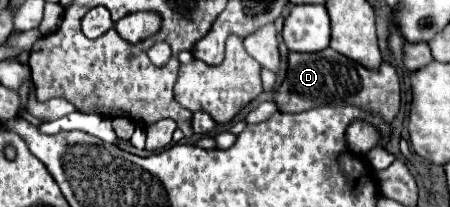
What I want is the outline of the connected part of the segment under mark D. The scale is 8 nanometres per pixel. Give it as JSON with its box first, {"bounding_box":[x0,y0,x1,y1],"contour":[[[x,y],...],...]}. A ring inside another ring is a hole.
{"bounding_box":[274,48,400,122],"contour":[[[332,48],[312,54],[288,52],[288,72],[274,96],[274,104],[280,112],[304,112],[316,106],[352,104],[370,112],[380,112],[384,120],[392,122],[400,110],[400,82],[394,66],[384,60],[376,70],[370,70]]]}

